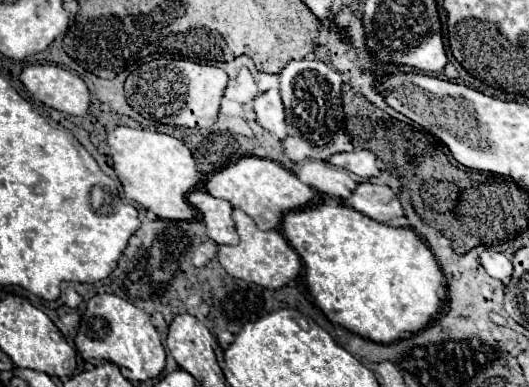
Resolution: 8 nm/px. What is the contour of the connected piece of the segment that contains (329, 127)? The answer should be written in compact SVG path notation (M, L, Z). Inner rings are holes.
M321 59L289 61L279 73L281 97L287 115L287 139L283 141L283 153L293 161L317 159L327 161L335 153L353 151L349 137L343 131L343 107L341 107L341 75L339 71Z

